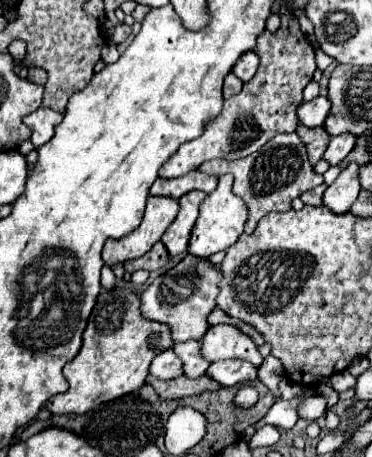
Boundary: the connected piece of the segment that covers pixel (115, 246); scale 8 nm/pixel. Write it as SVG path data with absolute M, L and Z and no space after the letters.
M147 198L143 222L135 232L125 236L123 240L109 240L103 248L103 262L107 266L123 264L127 260L135 260L143 256L167 230L167 226L175 220L179 212L177 200L171 198Z

